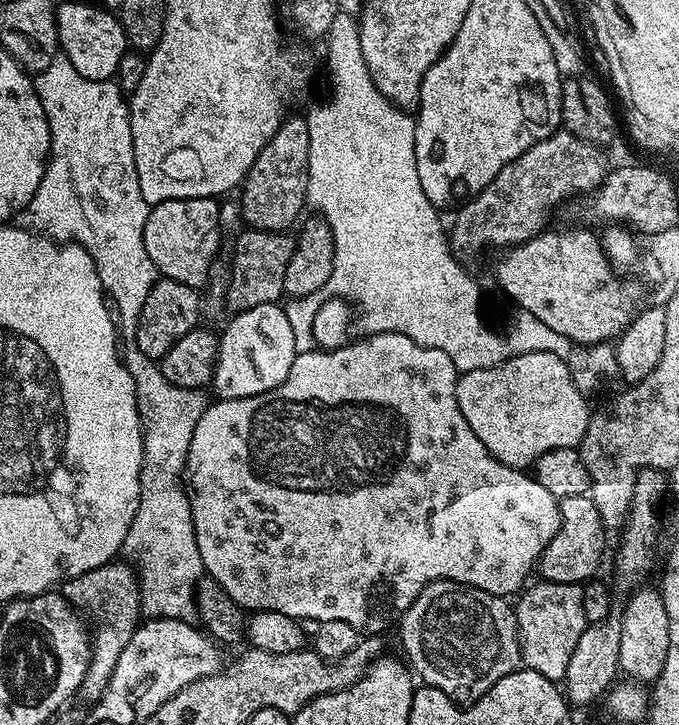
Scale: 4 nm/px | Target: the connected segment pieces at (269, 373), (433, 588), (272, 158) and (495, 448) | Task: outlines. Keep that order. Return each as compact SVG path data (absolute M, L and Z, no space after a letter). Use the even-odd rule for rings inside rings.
M263 303L235 313L219 335L219 348L212 370L211 390L223 400L254 397L277 388L286 380L297 356L294 332L287 311L279 303Z
M453 580L430 582L399 617L398 628L399 624L400 644L411 671L419 679L421 676L427 687L442 690L454 704L473 704L498 678L521 667L513 605L505 597L486 594L486 590Z
M289 115L282 122L282 126L278 126L274 138L270 138L270 142L266 142L266 146L262 146L258 158L254 158L254 166L250 166L248 176L239 189L238 203L243 223L248 228L257 228L263 232L283 232L291 229L291 224L294 223L293 225L295 225L301 219L300 211L306 208L309 162L310 130L308 129L307 119L303 115Z
M557 352L509 355L507 360L498 362L498 366L459 373L456 378L456 393L462 418L470 422L470 430L474 430L478 442L482 442L482 446L486 446L486 450L491 456L498 458L498 462L521 470L531 469L536 459L546 454L546 450L579 446L590 419L589 397L574 386L568 361Z

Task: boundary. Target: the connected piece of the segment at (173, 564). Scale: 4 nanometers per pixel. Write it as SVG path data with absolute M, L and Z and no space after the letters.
M134 344L129 345L128 349L123 349L122 359L124 365L127 367L127 372L131 376L131 380L134 382L134 401L136 400L136 408L140 411L138 416L138 423L140 423L144 429L151 429L151 424L155 420L165 420L166 423L172 424L176 420L176 416L180 416L176 420L176 425L173 428L164 428L161 432L152 432L152 430L145 431L144 434L144 465L142 470L138 473L138 483L140 486L140 505L138 510L134 514L134 522L128 528L128 533L124 539L124 547L122 549L123 555L134 565L136 575L140 577L140 611L145 617L159 618L161 620L187 620L191 621L196 613L196 586L199 583L201 577L205 575L204 563L202 562L202 554L198 554L198 546L196 545L196 539L194 538L194 518L192 517L192 501L190 499L189 489L186 487L186 461L188 458L188 451L190 450L190 438L194 438L194 426L198 426L198 418L202 418L202 414L207 410L210 403L209 397L206 398L203 395L203 391L196 391L194 389L180 389L178 386L174 386L172 382L164 376L160 370L160 365L157 361L150 359L150 357L138 349Z

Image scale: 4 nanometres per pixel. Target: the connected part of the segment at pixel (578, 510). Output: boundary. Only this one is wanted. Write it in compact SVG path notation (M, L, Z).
M585 494L574 498L562 498L560 501L560 525L550 546L540 555L538 576L549 584L578 584L591 581L600 568L600 559L604 556L604 535L606 529L601 522L598 510L591 495Z

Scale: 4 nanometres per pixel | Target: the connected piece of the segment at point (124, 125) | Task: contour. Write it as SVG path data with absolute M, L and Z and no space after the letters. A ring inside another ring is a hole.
M58 54L46 70L35 73L36 93L46 110L46 118L52 135L50 159L44 170L44 177L24 211L28 220L32 220L33 232L39 232L50 240L71 242L82 245L94 258L94 266L98 270L98 278L102 282L105 293L115 297L121 314L119 331L128 339L135 341L138 314L142 314L142 306L146 303L146 294L150 294L152 285L158 279L154 262L150 262L150 254L146 254L144 231L150 206L146 198L142 198L142 186L138 186L138 170L134 162L134 138L130 134L130 118L128 117L128 100L120 86L111 79L91 80L82 78L78 70L65 58Z

